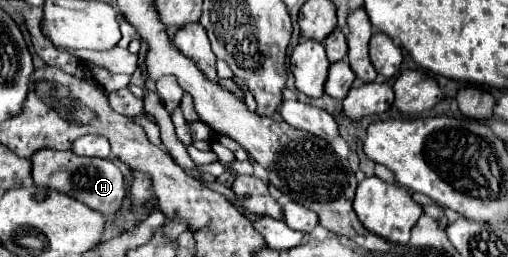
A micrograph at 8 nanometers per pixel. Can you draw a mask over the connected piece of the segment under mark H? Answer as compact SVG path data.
M41 149L31 157L33 163L33 181L37 187L55 189L61 193L67 193L69 197L89 205L93 211L99 211L103 215L115 215L123 199L127 195L125 189L125 177L119 171L119 167L109 159L95 159L95 157L79 157L73 151L57 151L57 149Z

